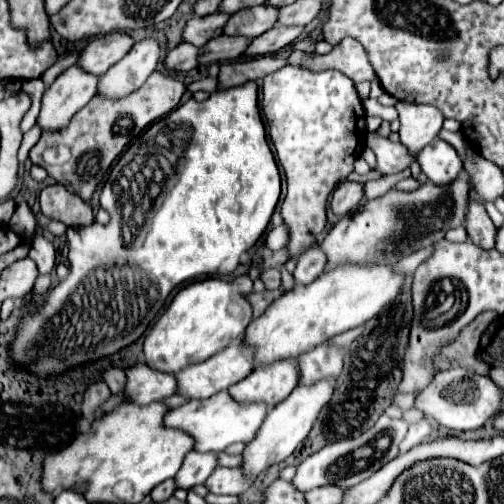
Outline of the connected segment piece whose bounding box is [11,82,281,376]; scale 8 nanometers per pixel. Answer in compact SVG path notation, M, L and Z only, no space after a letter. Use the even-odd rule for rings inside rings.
M245 82L221 94L213 92L205 102L189 98L171 114L151 124L131 144L161 146L159 150L139 152L133 162L127 148L101 192L101 206L109 212L111 222L107 226L91 224L81 230L67 230L73 270L51 290L45 306L27 314L19 326L11 348L17 368L37 372L39 376L55 376L119 352L147 330L175 286L197 276L231 274L237 268L239 256L265 232L281 190L279 168L265 136L259 107L257 82ZM179 148L185 148L183 156L177 156ZM125 164L131 164L129 174Z

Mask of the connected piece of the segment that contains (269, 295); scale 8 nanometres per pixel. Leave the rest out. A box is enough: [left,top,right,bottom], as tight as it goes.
[247,290,283,318]

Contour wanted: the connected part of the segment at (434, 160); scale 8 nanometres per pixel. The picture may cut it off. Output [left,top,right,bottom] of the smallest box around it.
[419,142,463,184]

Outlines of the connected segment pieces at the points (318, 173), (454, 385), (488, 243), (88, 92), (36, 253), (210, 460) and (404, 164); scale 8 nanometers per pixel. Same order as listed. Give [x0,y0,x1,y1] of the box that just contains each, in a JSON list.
[[263,66,365,258],[413,368,503,432],[465,186,497,248],[37,66,99,132],[29,236,55,274],[175,452,217,490],[367,132,417,174]]

